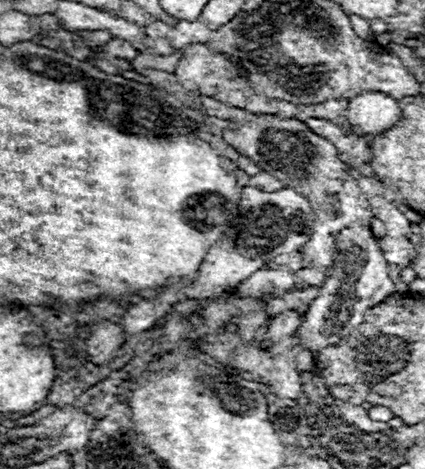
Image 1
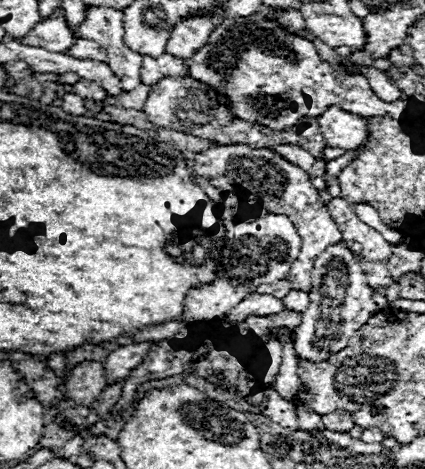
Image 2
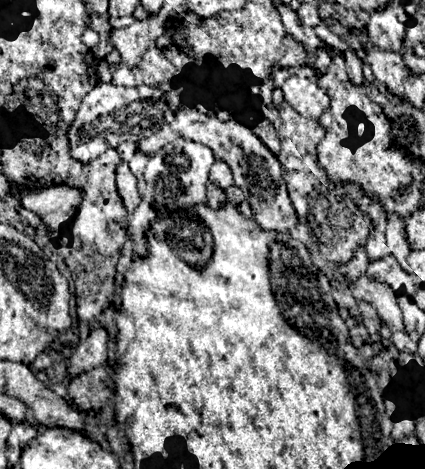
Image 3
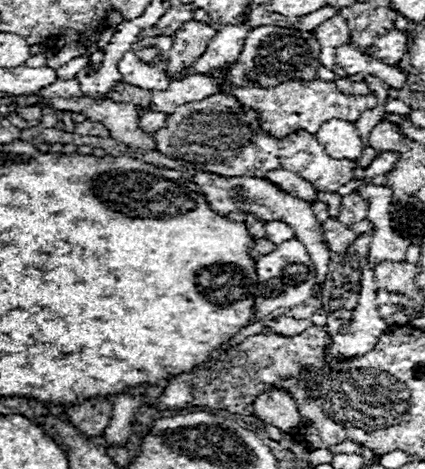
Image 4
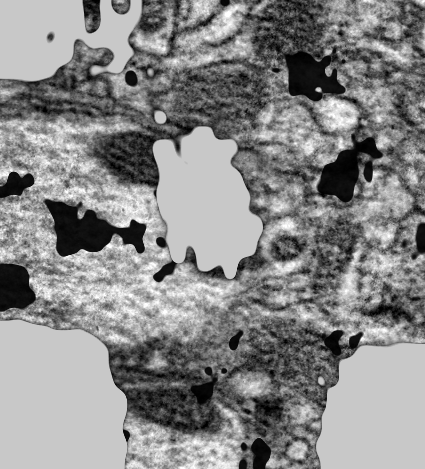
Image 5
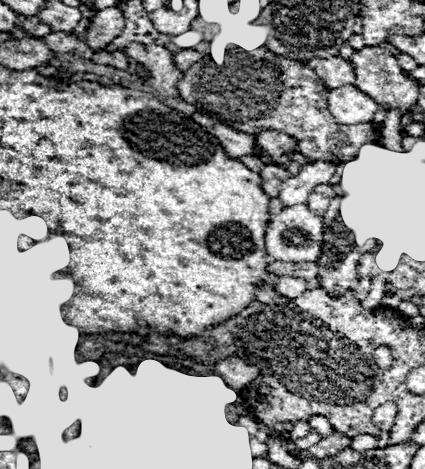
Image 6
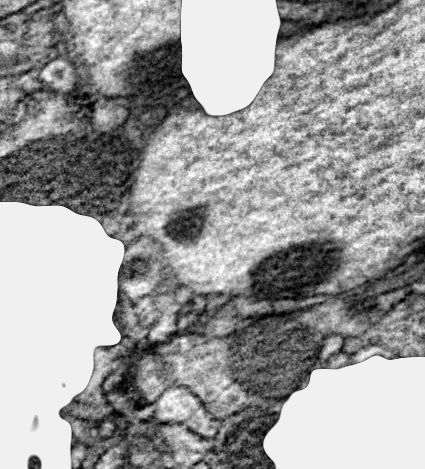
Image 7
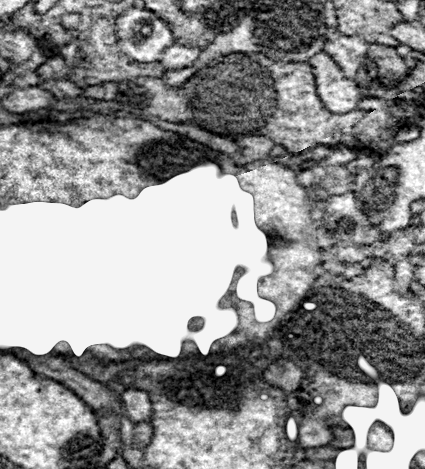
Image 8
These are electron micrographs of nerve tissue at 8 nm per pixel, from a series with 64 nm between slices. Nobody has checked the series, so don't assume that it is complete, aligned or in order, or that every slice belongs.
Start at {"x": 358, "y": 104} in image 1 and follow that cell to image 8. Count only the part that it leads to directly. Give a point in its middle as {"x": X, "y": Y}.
{"x": 340, "y": 95}

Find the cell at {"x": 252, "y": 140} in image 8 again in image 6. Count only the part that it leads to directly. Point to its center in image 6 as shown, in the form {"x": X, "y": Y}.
{"x": 271, "y": 144}

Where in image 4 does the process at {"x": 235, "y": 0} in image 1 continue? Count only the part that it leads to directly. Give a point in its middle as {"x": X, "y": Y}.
{"x": 191, "y": 41}

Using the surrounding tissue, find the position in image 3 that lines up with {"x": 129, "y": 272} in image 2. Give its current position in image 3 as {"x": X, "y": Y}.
{"x": 183, "y": 315}

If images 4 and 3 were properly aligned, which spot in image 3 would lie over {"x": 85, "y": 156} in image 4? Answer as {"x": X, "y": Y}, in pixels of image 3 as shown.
{"x": 346, "y": 329}

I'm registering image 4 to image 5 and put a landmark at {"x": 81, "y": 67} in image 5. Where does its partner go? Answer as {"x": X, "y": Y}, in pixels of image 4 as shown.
{"x": 80, "y": 108}

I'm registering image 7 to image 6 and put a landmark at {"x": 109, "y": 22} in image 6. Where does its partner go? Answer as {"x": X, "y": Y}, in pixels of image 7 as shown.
{"x": 417, "y": 324}

